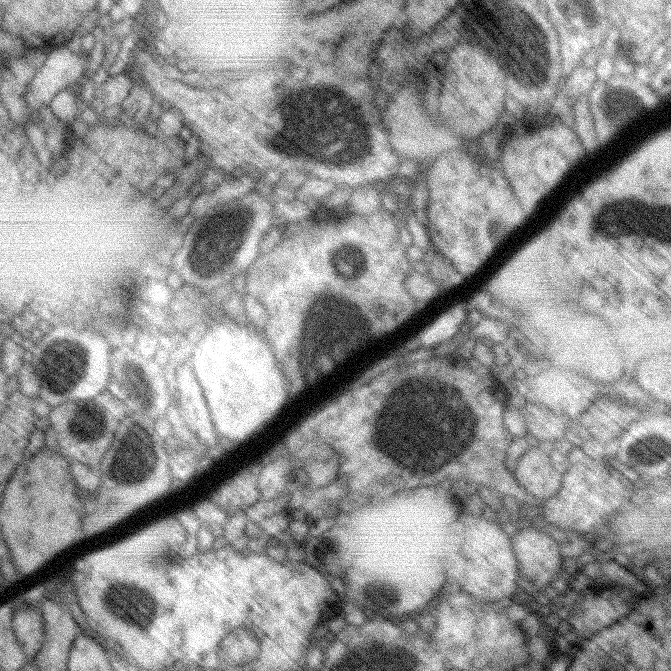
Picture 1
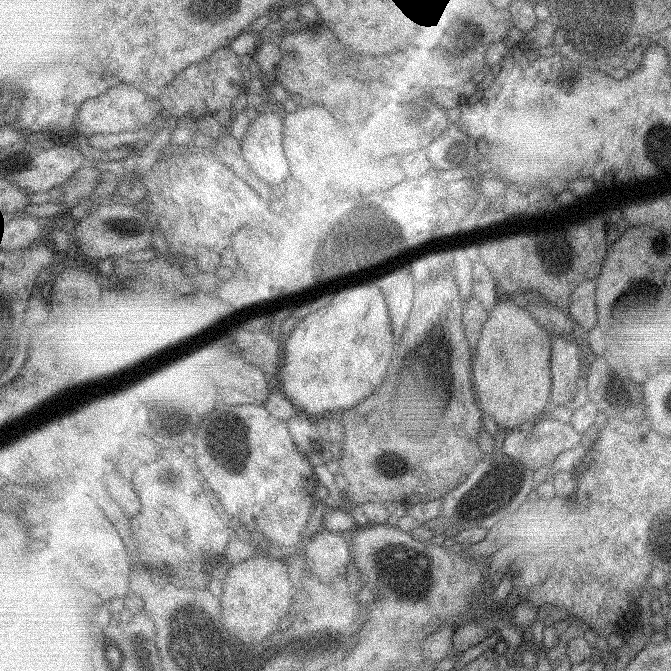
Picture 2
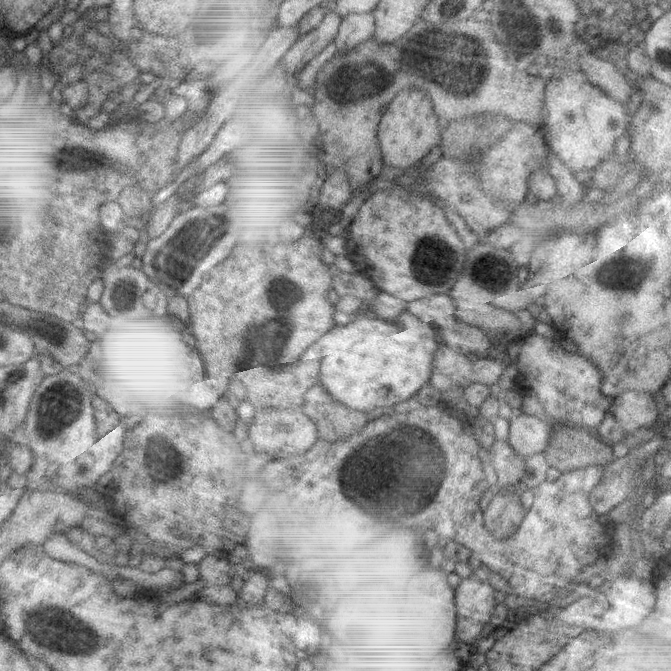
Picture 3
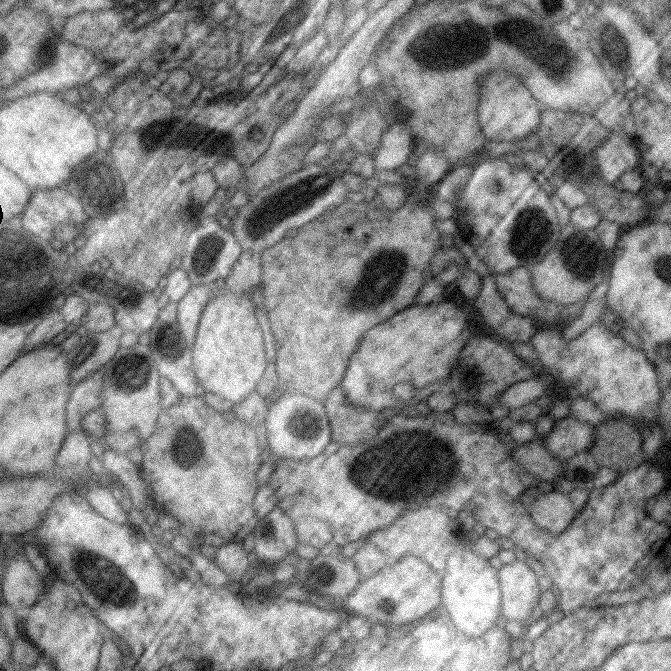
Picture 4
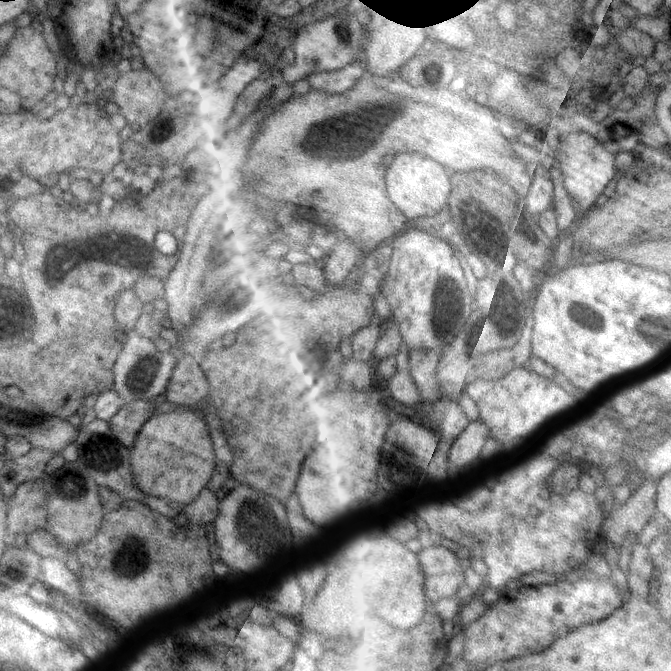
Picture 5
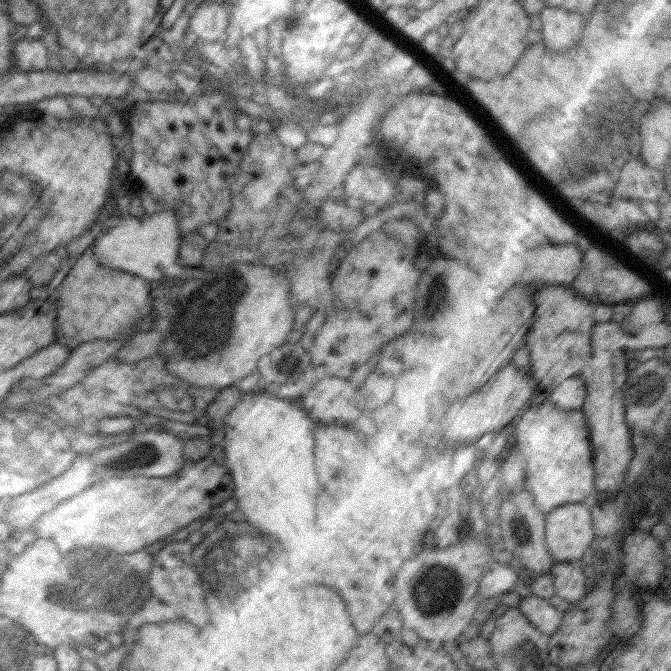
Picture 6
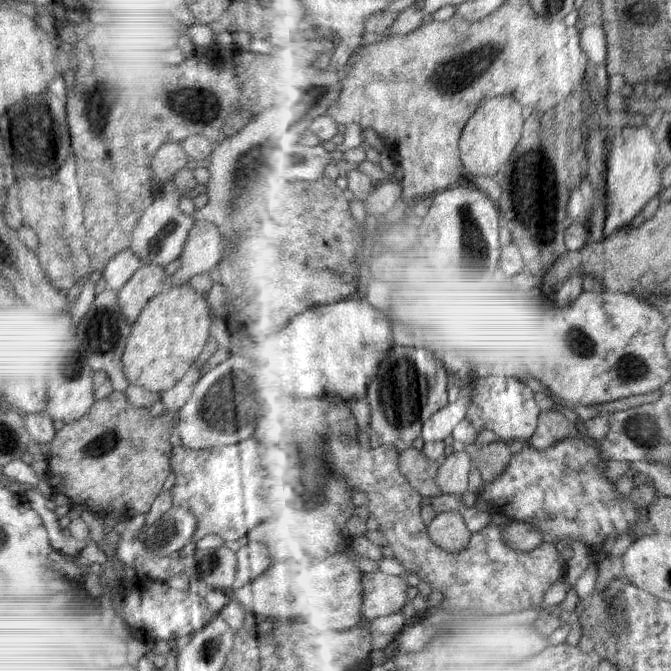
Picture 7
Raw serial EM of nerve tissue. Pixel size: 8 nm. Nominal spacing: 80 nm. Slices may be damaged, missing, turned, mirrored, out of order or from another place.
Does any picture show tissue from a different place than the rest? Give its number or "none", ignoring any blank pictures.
6

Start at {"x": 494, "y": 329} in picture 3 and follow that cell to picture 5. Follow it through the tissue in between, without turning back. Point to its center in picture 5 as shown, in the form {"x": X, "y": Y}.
{"x": 423, "y": 368}

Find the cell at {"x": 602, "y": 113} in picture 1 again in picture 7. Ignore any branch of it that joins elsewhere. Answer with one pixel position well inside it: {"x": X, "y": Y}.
{"x": 633, "y": 169}

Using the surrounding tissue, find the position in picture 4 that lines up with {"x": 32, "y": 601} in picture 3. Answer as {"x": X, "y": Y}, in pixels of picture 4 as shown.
{"x": 90, "y": 556}

